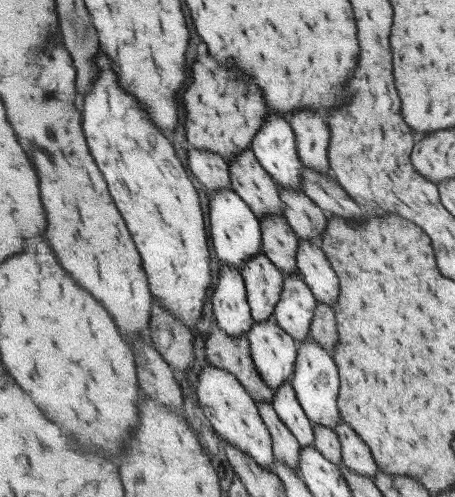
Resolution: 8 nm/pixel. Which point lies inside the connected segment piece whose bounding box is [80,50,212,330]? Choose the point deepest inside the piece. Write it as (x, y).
(160, 206)

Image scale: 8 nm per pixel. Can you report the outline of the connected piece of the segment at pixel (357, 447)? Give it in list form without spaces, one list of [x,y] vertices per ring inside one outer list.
[[[343,420],[334,430],[341,442],[341,461],[344,465],[348,466],[350,471],[372,480],[380,471],[372,457],[370,447]]]

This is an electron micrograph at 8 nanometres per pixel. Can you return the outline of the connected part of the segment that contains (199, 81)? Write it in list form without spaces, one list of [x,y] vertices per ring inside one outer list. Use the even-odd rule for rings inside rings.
[[[208,52],[198,54],[192,65],[192,84],[184,92],[182,106],[186,114],[187,140],[194,148],[215,152],[227,162],[243,150],[251,148],[251,142],[264,124],[270,108],[254,82],[244,82],[242,74],[236,74],[234,64],[220,66]]]

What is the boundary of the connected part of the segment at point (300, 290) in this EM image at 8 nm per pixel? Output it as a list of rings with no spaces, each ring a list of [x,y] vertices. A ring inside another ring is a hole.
[[[298,271],[297,274],[286,274],[272,318],[298,344],[311,336],[311,322],[317,303]]]

